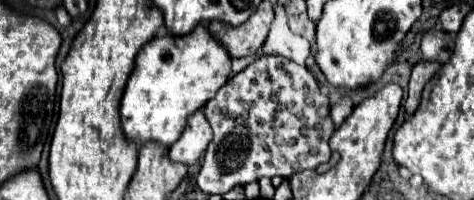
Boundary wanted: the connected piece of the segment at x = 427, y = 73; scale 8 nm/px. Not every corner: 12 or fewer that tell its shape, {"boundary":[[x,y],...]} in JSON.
{"boundary":[[438,61],[414,65],[408,97],[404,103],[408,115],[418,109],[422,89],[436,75]]}

